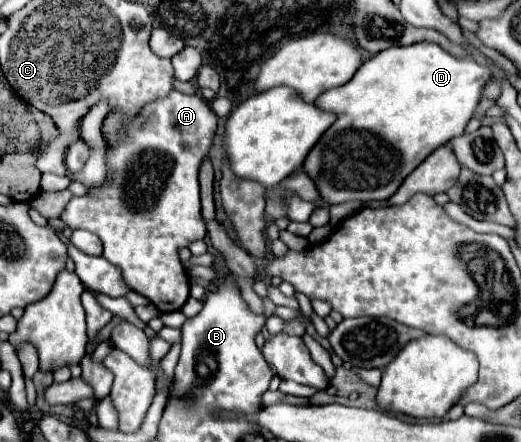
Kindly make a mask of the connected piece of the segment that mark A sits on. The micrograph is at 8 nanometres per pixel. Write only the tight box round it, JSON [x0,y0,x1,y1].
[61,90,217,312]

